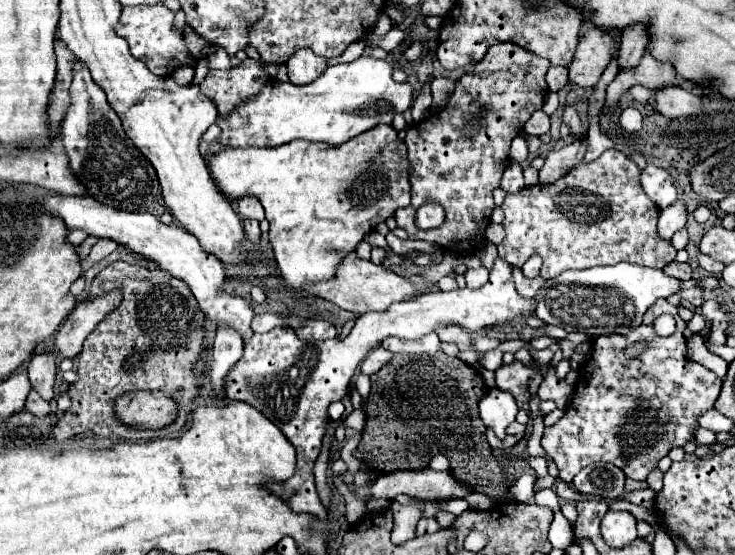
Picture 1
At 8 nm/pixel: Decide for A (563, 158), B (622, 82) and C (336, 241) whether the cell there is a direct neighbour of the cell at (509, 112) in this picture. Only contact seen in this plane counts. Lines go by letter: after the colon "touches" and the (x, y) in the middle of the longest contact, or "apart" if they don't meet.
A: apart
B: apart
C: touches (410, 189)

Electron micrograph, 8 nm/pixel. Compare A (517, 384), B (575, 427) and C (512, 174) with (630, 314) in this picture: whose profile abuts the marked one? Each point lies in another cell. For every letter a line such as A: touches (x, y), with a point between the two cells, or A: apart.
A: apart
B: touches (617, 332)
C: apart

